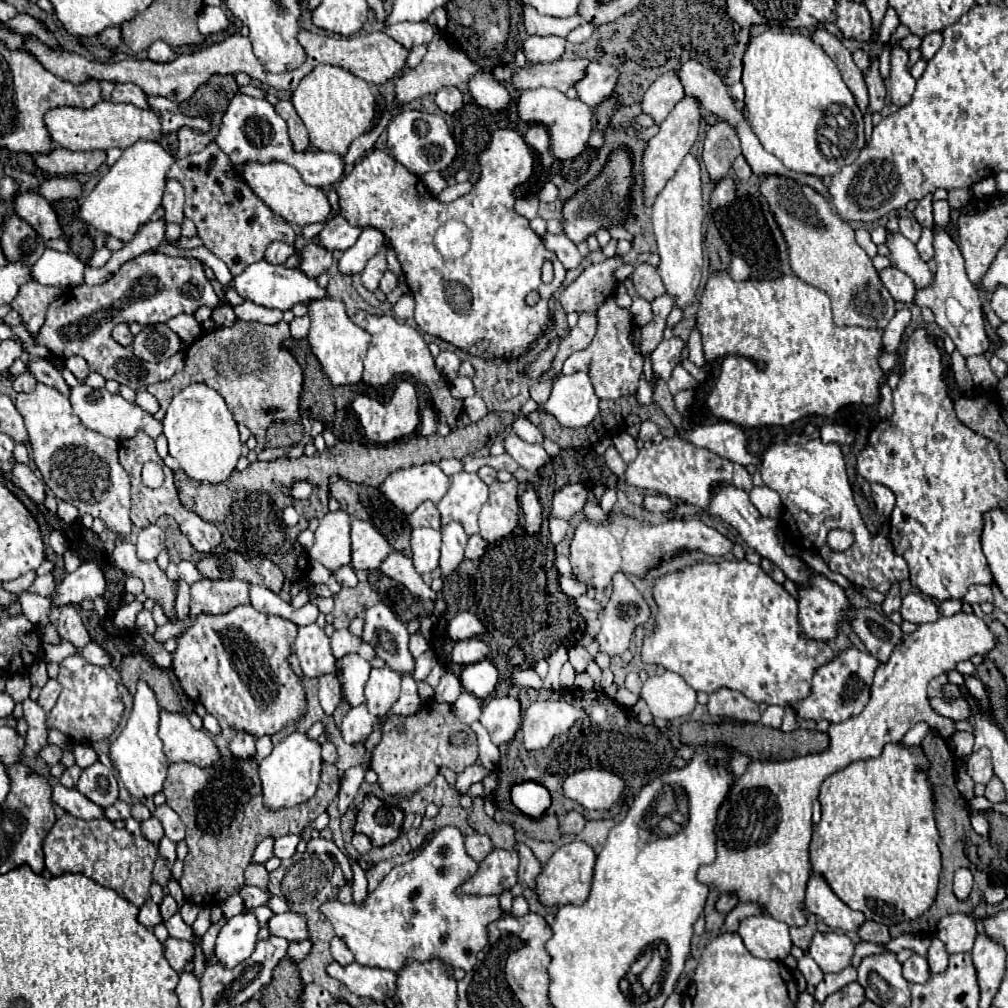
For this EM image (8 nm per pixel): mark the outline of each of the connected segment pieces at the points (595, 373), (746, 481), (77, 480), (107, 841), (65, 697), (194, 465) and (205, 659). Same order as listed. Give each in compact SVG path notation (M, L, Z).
M615 298L605 300L605 304L597 310L599 326L595 340L591 342L589 348L581 352L573 352L565 364L563 364L563 374L573 374L579 370L589 372L595 394L605 400L617 400L619 396L629 396L637 392L637 382L643 372L643 356L635 354L633 344L629 340L629 332L633 328L633 318L631 312L625 308L619 308L615 304Z
M679 436L663 438L663 442L639 450L637 458L627 464L625 474L619 480L627 486L651 490L669 496L671 500L695 504L699 508L707 508L707 500L711 500L711 480L727 480L727 484L739 484L739 488L747 488L747 492L753 488L751 476L743 466L729 462L727 458L715 456L707 448L695 448L695 444Z
M41 382L31 394L21 392L15 400L15 406L25 418L33 460L51 492L59 500L79 508L81 514L99 516L119 536L127 536L133 526L129 520L131 482L119 464L117 442L85 428L73 414L69 398Z
M63 814L49 830L43 842L43 852L45 868L53 876L61 876L65 872L81 872L87 878L93 876L95 882L119 892L119 896L139 908L149 900L149 886L153 882L151 870L157 860L157 846L145 838L133 836L125 828L117 830L107 818L85 822L71 814Z
M69 656L61 662L59 678L63 692L47 716L47 726L61 730L75 744L93 744L105 736L111 736L123 716L123 702L117 692L115 680L99 666L83 660L83 656Z
M189 384L173 396L163 418L169 454L179 462L181 470L201 482L223 482L237 466L241 456L241 440L237 422L233 420L223 396L205 384Z
M251 604L247 606L239 606L239 608L233 608L231 612L223 614L223 616L197 616L195 620L195 626L191 626L183 636L177 638L177 650L173 654L173 672L175 676L179 678L181 682L181 688L185 690L185 694L193 700L193 702L201 702L207 712L211 716L217 718L219 726L221 728L235 728L235 730L245 730L245 732L251 732L253 736L263 736L263 734L269 734L273 736L275 732L279 732L283 726L287 724L293 724L301 718L301 714L305 712L305 692L303 692L303 684L301 684L301 678L291 670L289 662L287 662L287 656L289 652L293 650L293 644L295 644L295 636L297 636L297 626L285 618L279 618L279 616L269 616L269 614L263 614L263 612L257 612Z

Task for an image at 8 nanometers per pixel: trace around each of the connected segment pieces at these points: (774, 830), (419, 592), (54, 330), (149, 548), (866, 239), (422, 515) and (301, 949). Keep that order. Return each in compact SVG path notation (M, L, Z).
M955 614L955 616L939 616L935 622L927 622L917 626L915 632L903 636L901 644L895 646L889 660L879 664L875 672L875 680L871 686L871 698L863 712L855 718L849 718L841 724L829 726L829 748L823 752L807 754L801 758L785 760L785 762L751 762L747 766L747 772L735 780L731 786L731 792L727 796L727 802L721 806L717 816L717 858L699 868L697 880L717 888L719 892L733 892L739 896L739 902L743 900L755 900L757 904L763 904L767 908L767 914L785 922L787 926L805 926L807 914L799 904L803 904L803 888L807 886L807 876L811 872L809 864L809 842L811 842L811 806L813 800L819 796L819 788L825 778L831 774L843 770L851 762L857 760L869 760L877 758L883 752L883 746L889 742L899 742L909 728L913 728L917 722L927 722L931 732L949 738L957 734L955 720L943 718L937 714L927 698L927 684L931 678L947 674L953 670L959 662L969 660L975 654L987 654L995 646L995 638L989 632L987 624L977 618L975 614Z
M391 552L387 556L387 560L383 560L381 564L381 572L387 574L389 578L401 582L405 588L409 588L411 594L419 596L421 600L436 601L436 593L423 582L423 578L415 572L415 566L413 566L413 560L407 558L405 554L401 552Z
M145 252L121 266L121 270L111 276L103 286L77 286L65 292L61 298L49 304L45 322L37 334L31 334L35 344L49 348L53 356L69 358L73 354L87 360L93 372L99 372L107 380L117 380L137 390L161 380L171 378L183 368L183 354L175 354L169 360L147 364L141 368L141 362L133 354L113 352L111 328L119 322L147 324L147 322L167 322L177 314L193 314L199 306L215 308L219 306L219 296L215 294L211 282L207 280L199 260L171 258L165 254Z
M151 524L141 530L137 538L139 560L155 560L163 548L165 548L165 532L159 526Z
M865 228L857 230L857 244L867 252L867 256L875 256L877 254L877 246L871 242L871 234Z
M423 502L411 516L409 516L411 528L421 528L421 526L431 526L435 530L441 530L441 516L439 510L433 502Z
M303 940L303 942L291 942L289 944L289 958L295 962L301 962L309 952L311 952L313 942L311 940Z

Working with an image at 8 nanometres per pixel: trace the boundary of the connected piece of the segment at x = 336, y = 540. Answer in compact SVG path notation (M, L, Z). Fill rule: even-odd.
M337 510L327 512L319 520L319 528L315 530L315 544L309 550L309 556L321 562L331 572L351 562L349 524L351 516L345 510Z

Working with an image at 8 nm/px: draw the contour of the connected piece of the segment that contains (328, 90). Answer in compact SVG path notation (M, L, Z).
M329 64L319 66L305 76L293 92L291 102L309 132L311 146L323 152L335 152L339 156L347 152L355 138L371 128L375 116L375 96L371 92L371 84L345 68Z

